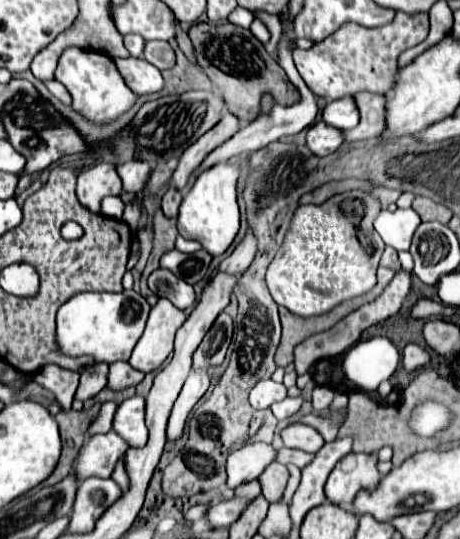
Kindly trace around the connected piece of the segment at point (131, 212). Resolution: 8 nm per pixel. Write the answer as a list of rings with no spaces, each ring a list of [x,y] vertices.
[[[133,202],[131,206],[125,206],[125,214],[123,214],[123,222],[127,222],[131,226],[131,230],[135,230],[137,222],[139,222],[139,202]]]

